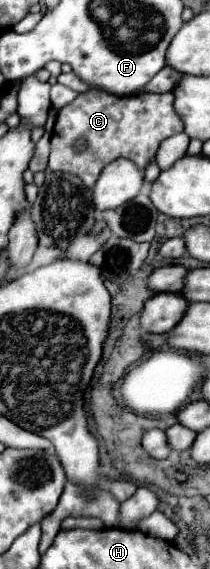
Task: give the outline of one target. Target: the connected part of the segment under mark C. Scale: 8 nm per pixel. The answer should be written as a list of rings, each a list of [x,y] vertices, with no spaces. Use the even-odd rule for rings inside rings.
[[[88,90],[78,94],[74,102],[58,110],[58,118],[52,132],[52,152],[48,169],[68,172],[78,176],[88,188],[92,188],[106,164],[116,158],[130,158],[142,170],[156,156],[160,142],[172,134],[184,130],[180,114],[174,110],[174,94],[150,94],[142,92],[136,96],[112,96],[102,90]],[[84,138],[88,142],[84,152],[74,152],[72,142]]]

